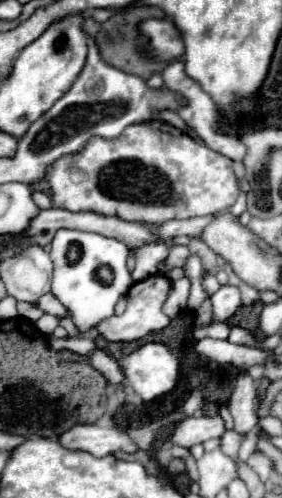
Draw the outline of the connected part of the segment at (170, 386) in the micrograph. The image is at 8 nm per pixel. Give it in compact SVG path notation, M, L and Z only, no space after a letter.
M145 343L121 361L131 389L143 399L153 401L175 389L179 379L179 357L163 343Z

